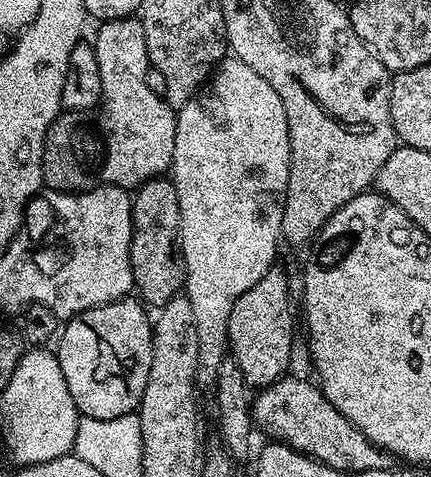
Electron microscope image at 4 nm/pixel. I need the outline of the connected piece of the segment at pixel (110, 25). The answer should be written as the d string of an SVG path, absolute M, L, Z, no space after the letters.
M139 18L125 20L104 20L98 25L99 33L93 39L97 54L97 67L101 70L101 98L97 105L99 128L103 131L103 184L112 184L118 188L138 190L141 185L162 177L173 162L173 150L177 142L175 125L176 109L167 103L164 97L149 90L145 74L149 67L143 21Z

